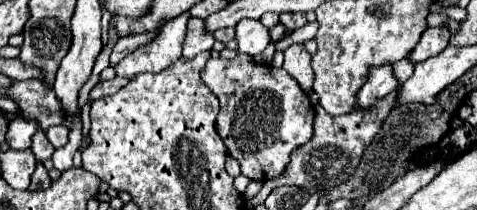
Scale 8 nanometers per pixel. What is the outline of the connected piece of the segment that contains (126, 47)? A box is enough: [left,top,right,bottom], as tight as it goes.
[110,28,160,66]

